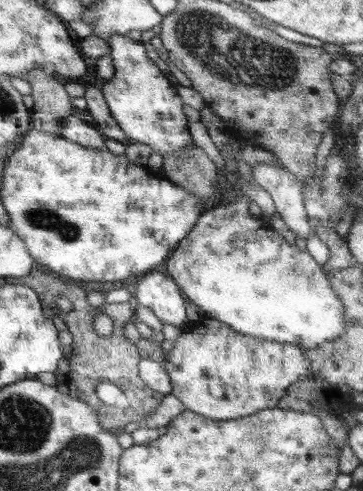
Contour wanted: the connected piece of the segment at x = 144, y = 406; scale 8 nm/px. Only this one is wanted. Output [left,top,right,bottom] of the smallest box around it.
[23,267,164,432]

